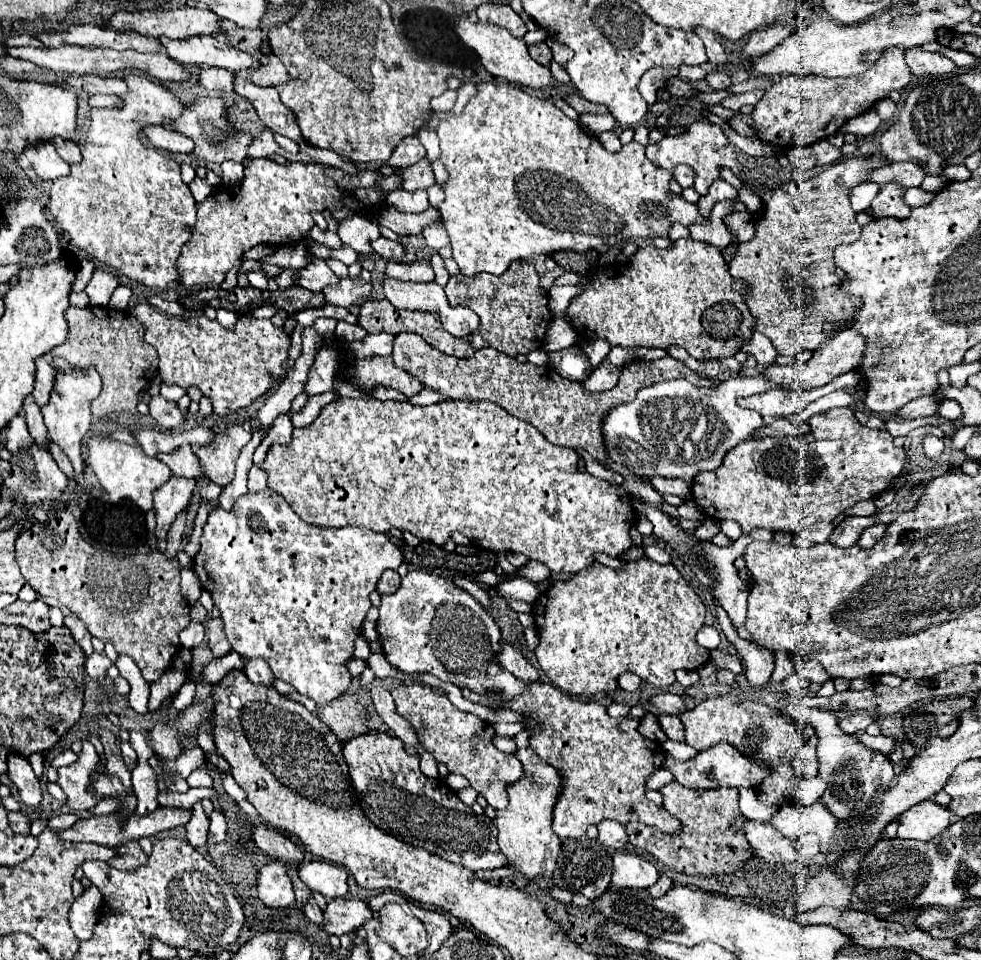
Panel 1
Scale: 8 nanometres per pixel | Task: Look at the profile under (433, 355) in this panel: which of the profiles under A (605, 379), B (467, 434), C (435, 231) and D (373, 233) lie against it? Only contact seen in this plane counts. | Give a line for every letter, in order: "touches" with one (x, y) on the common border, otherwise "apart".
A: touches (602, 391)
B: touches (518, 418)
C: apart
D: apart

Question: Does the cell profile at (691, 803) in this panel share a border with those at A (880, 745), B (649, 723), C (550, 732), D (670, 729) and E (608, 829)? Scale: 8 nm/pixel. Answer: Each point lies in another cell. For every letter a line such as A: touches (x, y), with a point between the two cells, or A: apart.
A: apart
B: apart
C: touches (657, 828)
D: apart
E: touches (627, 836)

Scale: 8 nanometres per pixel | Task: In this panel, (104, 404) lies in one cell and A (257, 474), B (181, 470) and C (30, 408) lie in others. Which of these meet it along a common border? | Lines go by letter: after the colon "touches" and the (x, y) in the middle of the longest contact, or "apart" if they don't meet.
A: apart
B: apart
C: touches (34, 400)

